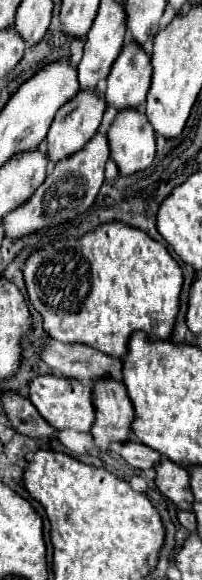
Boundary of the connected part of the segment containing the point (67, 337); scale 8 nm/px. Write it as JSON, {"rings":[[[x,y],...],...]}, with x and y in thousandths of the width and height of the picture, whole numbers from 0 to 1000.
{"rings":[[[540,383],[401,414],[292,414],[124,452],[144,521],[203,538],[262,586],[431,593],[510,610],[609,617],[668,569],[847,586],[886,541],[906,469],[827,428],[718,400]]]}

